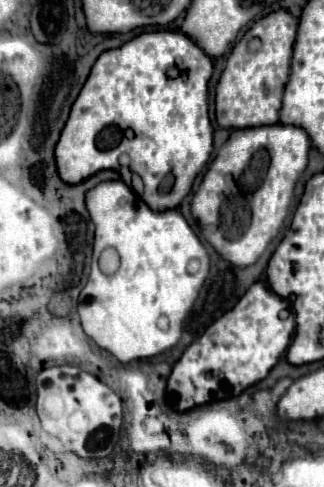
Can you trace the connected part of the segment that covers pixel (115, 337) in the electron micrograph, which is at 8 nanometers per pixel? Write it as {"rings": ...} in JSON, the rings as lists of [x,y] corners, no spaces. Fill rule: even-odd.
{"rings":[[[118,179],[118,181],[102,181],[102,183],[98,183],[94,189],[90,189],[90,191],[86,193],[86,209],[88,209],[88,213],[90,213],[92,223],[96,225],[96,231],[94,231],[92,271],[90,271],[90,275],[88,275],[86,287],[82,289],[82,293],[80,293],[80,297],[78,297],[78,315],[80,315],[80,323],[82,323],[84,333],[86,333],[98,347],[110,351],[110,353],[112,353],[118,361],[122,361],[122,363],[130,363],[130,361],[134,361],[134,359],[154,357],[154,355],[158,355],[158,353],[162,353],[162,351],[168,351],[168,349],[174,347],[174,345],[178,343],[178,339],[181,338],[184,331],[184,321],[192,311],[194,301],[196,301],[196,297],[198,297],[198,293],[200,293],[200,287],[202,287],[202,283],[204,283],[204,279],[206,279],[206,275],[208,275],[208,271],[210,271],[210,257],[208,257],[206,247],[200,243],[200,239],[198,239],[196,233],[190,229],[188,221],[182,217],[182,213],[180,213],[178,209],[152,211],[152,209],[150,209],[124,181],[120,181],[120,179]],[[106,247],[116,247],[116,251],[118,251],[118,255],[120,255],[120,267],[118,267],[118,271],[112,273],[112,275],[104,275],[104,273],[100,271],[100,267],[98,267],[98,257],[100,257],[100,253],[102,253]]]}

